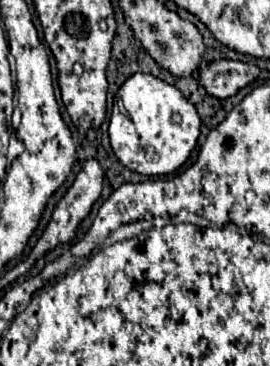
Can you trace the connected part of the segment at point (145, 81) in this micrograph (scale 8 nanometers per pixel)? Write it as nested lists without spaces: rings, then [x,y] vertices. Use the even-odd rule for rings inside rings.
[[[136,72],[118,90],[126,114],[118,108],[110,116],[110,146],[116,158],[130,170],[144,176],[164,176],[178,170],[190,156],[200,136],[200,116],[176,86],[164,80]]]

